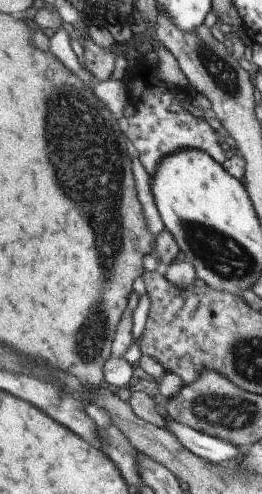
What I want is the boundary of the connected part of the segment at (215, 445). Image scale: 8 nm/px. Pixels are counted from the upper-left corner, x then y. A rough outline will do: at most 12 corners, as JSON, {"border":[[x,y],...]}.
{"border":[[175,420],[161,428],[188,452],[212,464],[238,463],[246,447]]}

